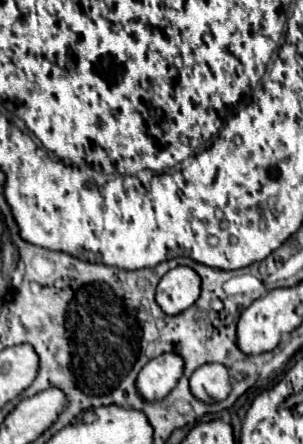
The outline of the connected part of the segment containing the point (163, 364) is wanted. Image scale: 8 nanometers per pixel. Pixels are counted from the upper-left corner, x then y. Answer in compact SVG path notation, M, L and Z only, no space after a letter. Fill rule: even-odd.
M164 353L158 359L148 361L136 377L136 391L140 391L140 397L150 403L164 399L176 387L182 367L184 361L176 353Z

